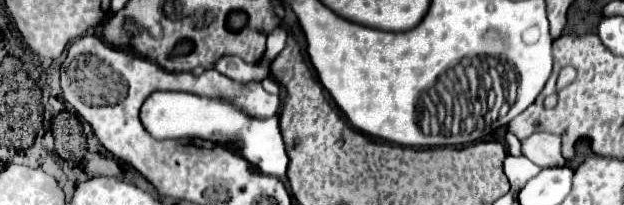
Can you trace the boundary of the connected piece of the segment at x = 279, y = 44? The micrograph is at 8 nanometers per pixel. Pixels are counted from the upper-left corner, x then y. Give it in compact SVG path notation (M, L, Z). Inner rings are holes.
M279 26L279 28L275 28L269 36L267 36L267 58L271 58L271 62L273 62L273 58L285 48L285 40L287 40L287 32Z

